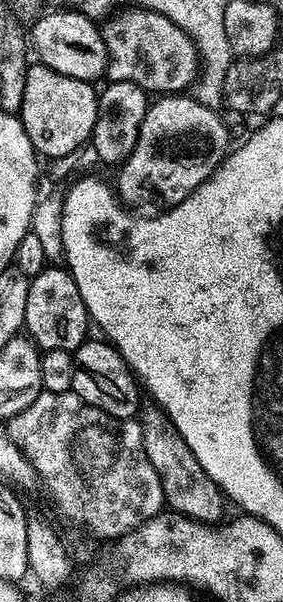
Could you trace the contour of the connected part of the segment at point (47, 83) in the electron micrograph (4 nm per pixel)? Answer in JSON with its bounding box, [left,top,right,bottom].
[18,64,98,160]

